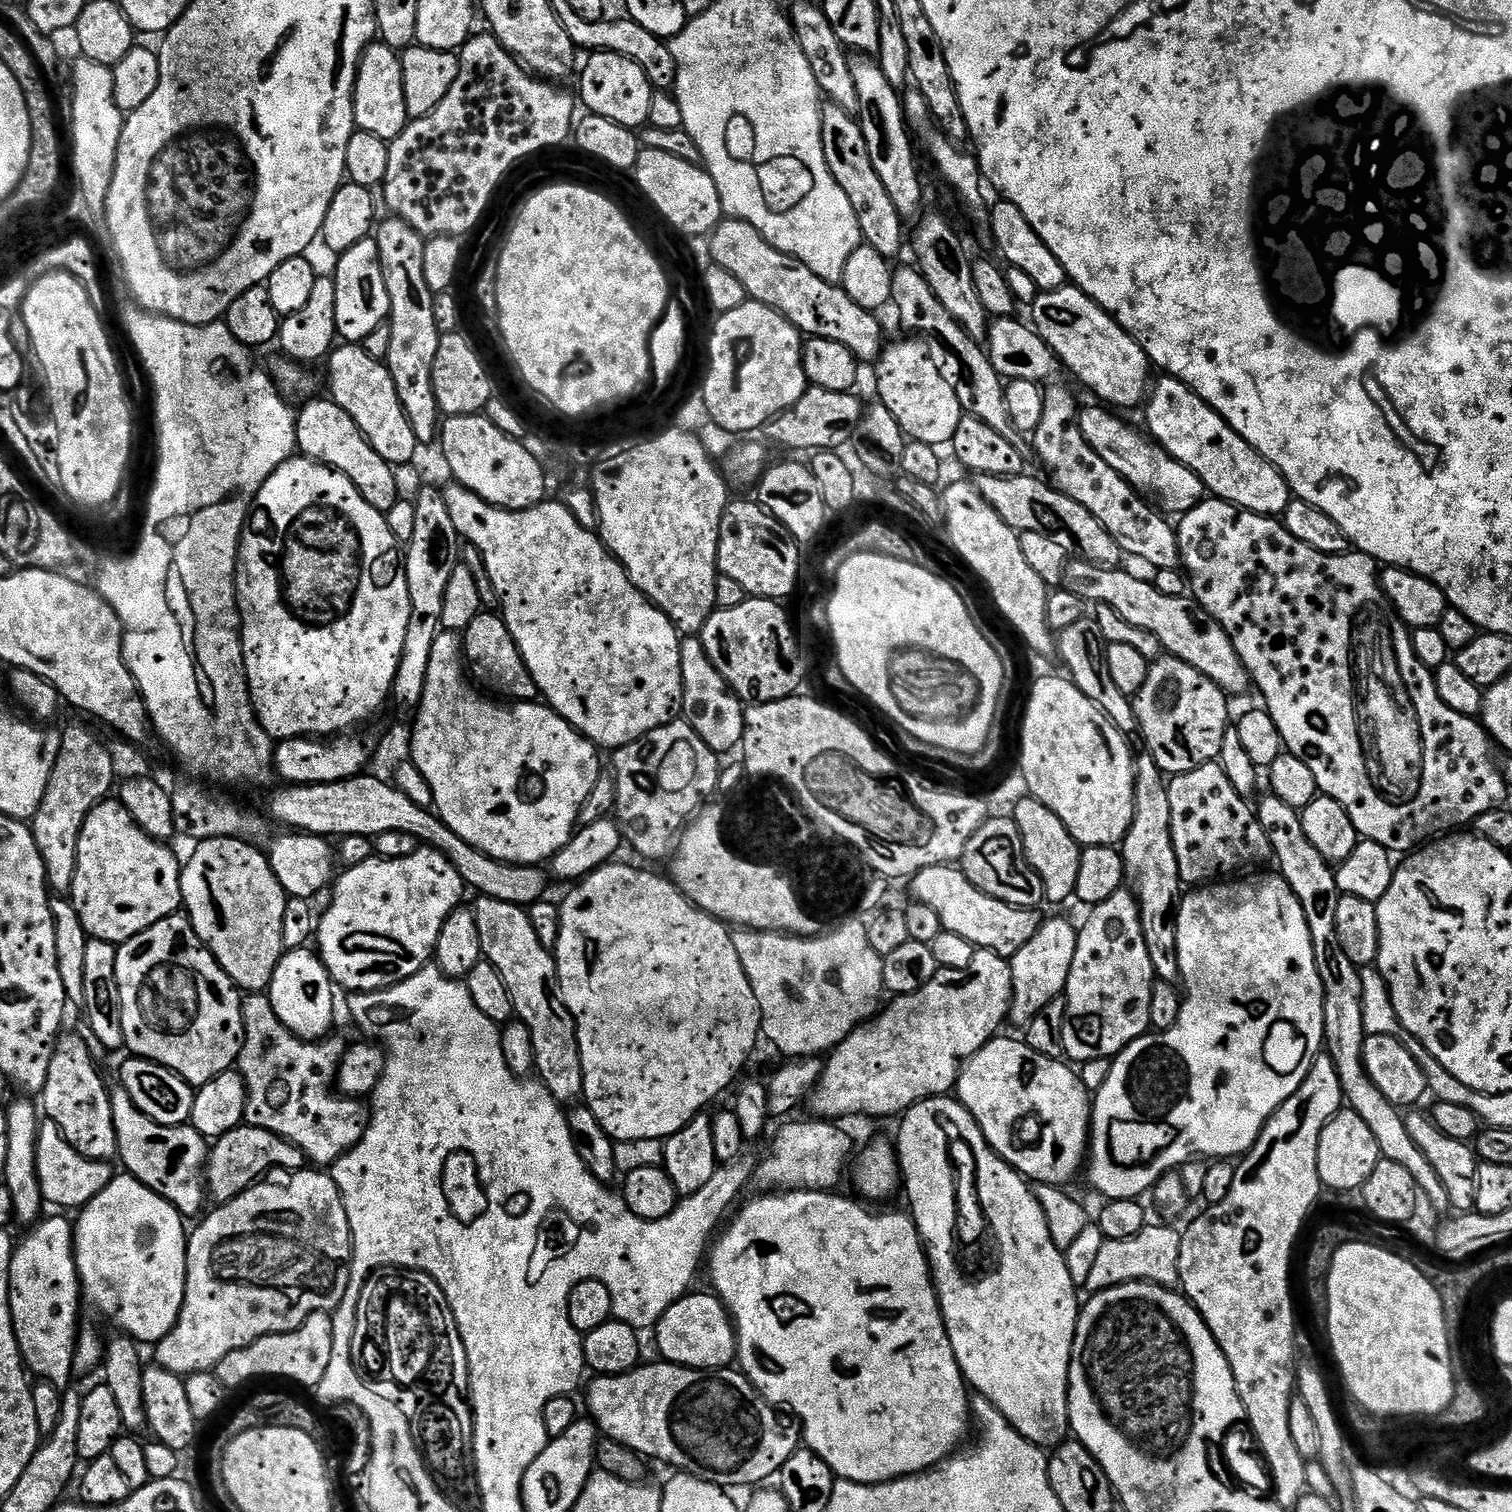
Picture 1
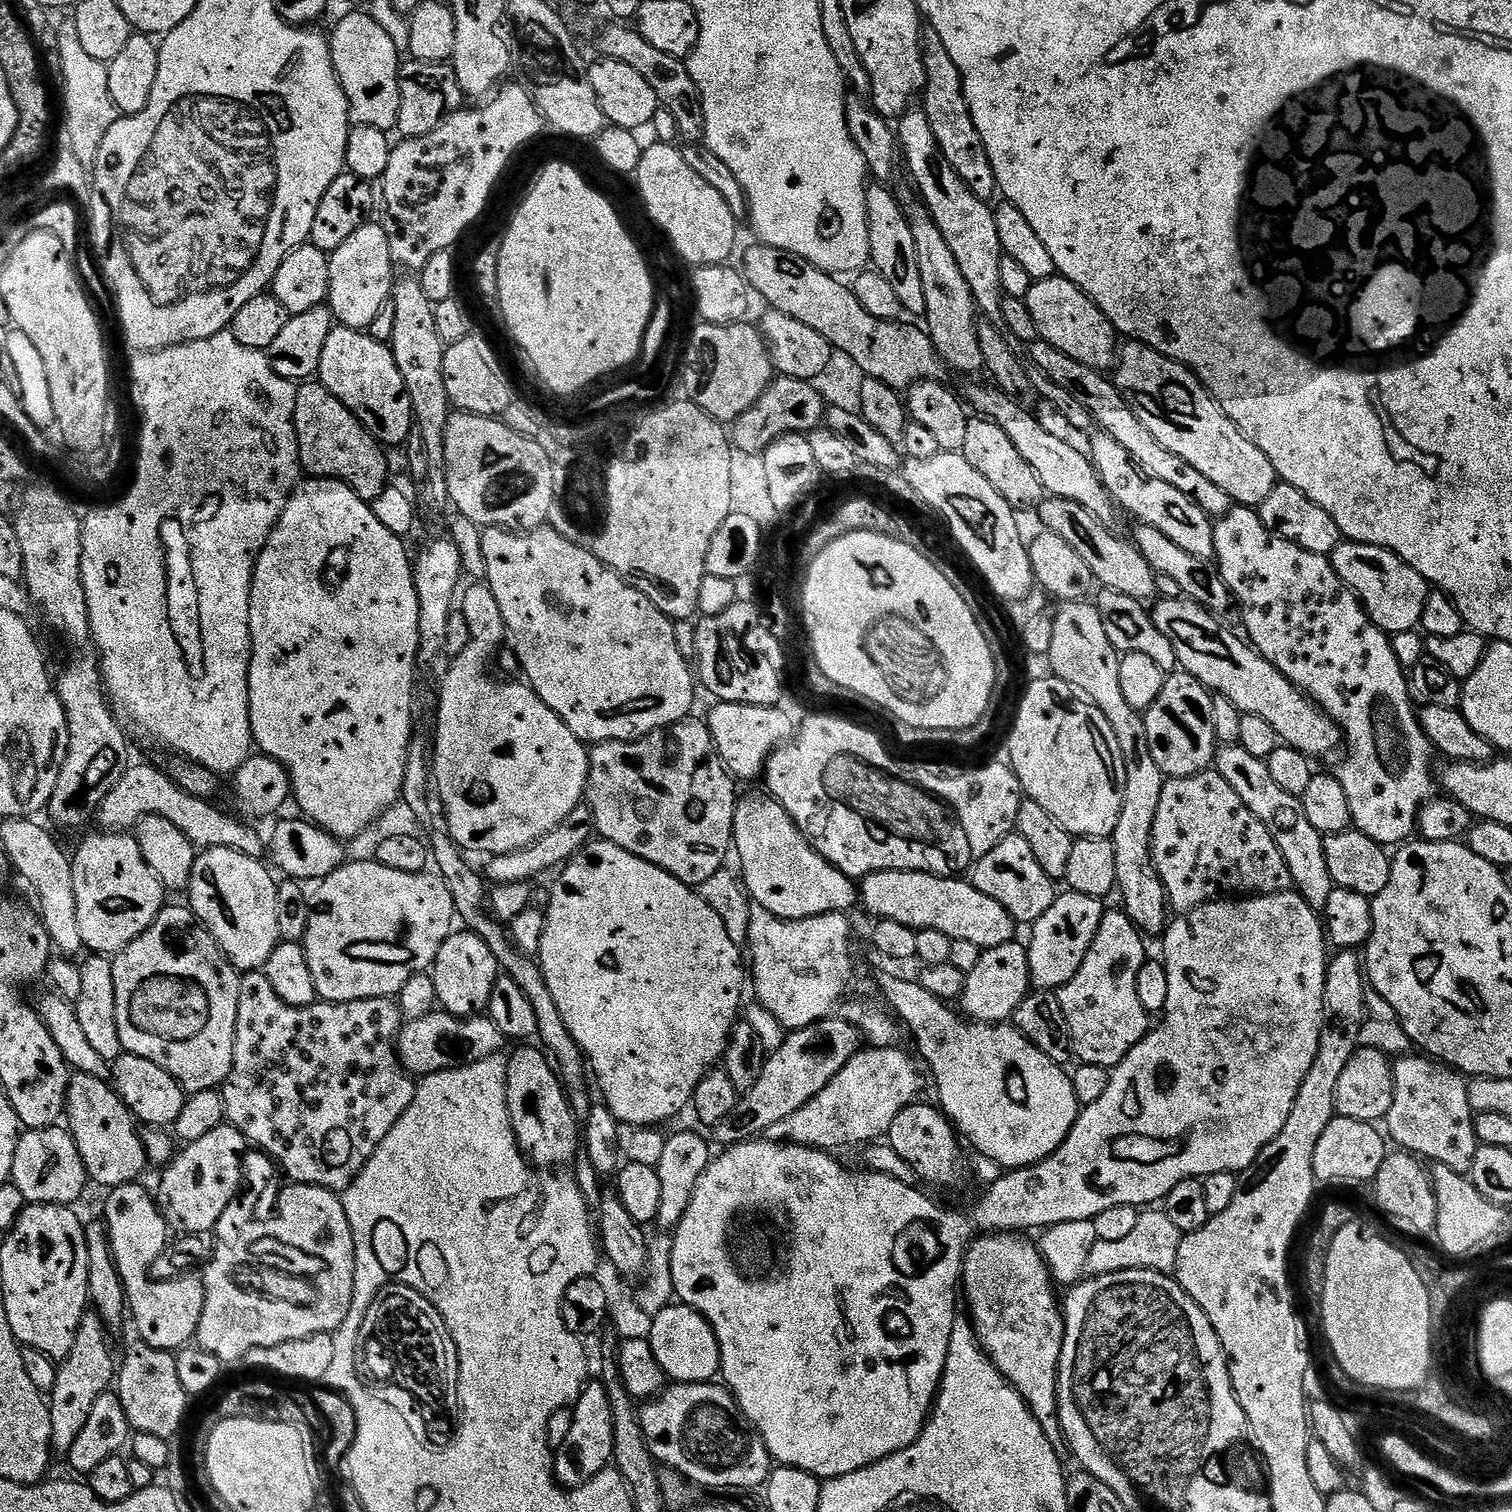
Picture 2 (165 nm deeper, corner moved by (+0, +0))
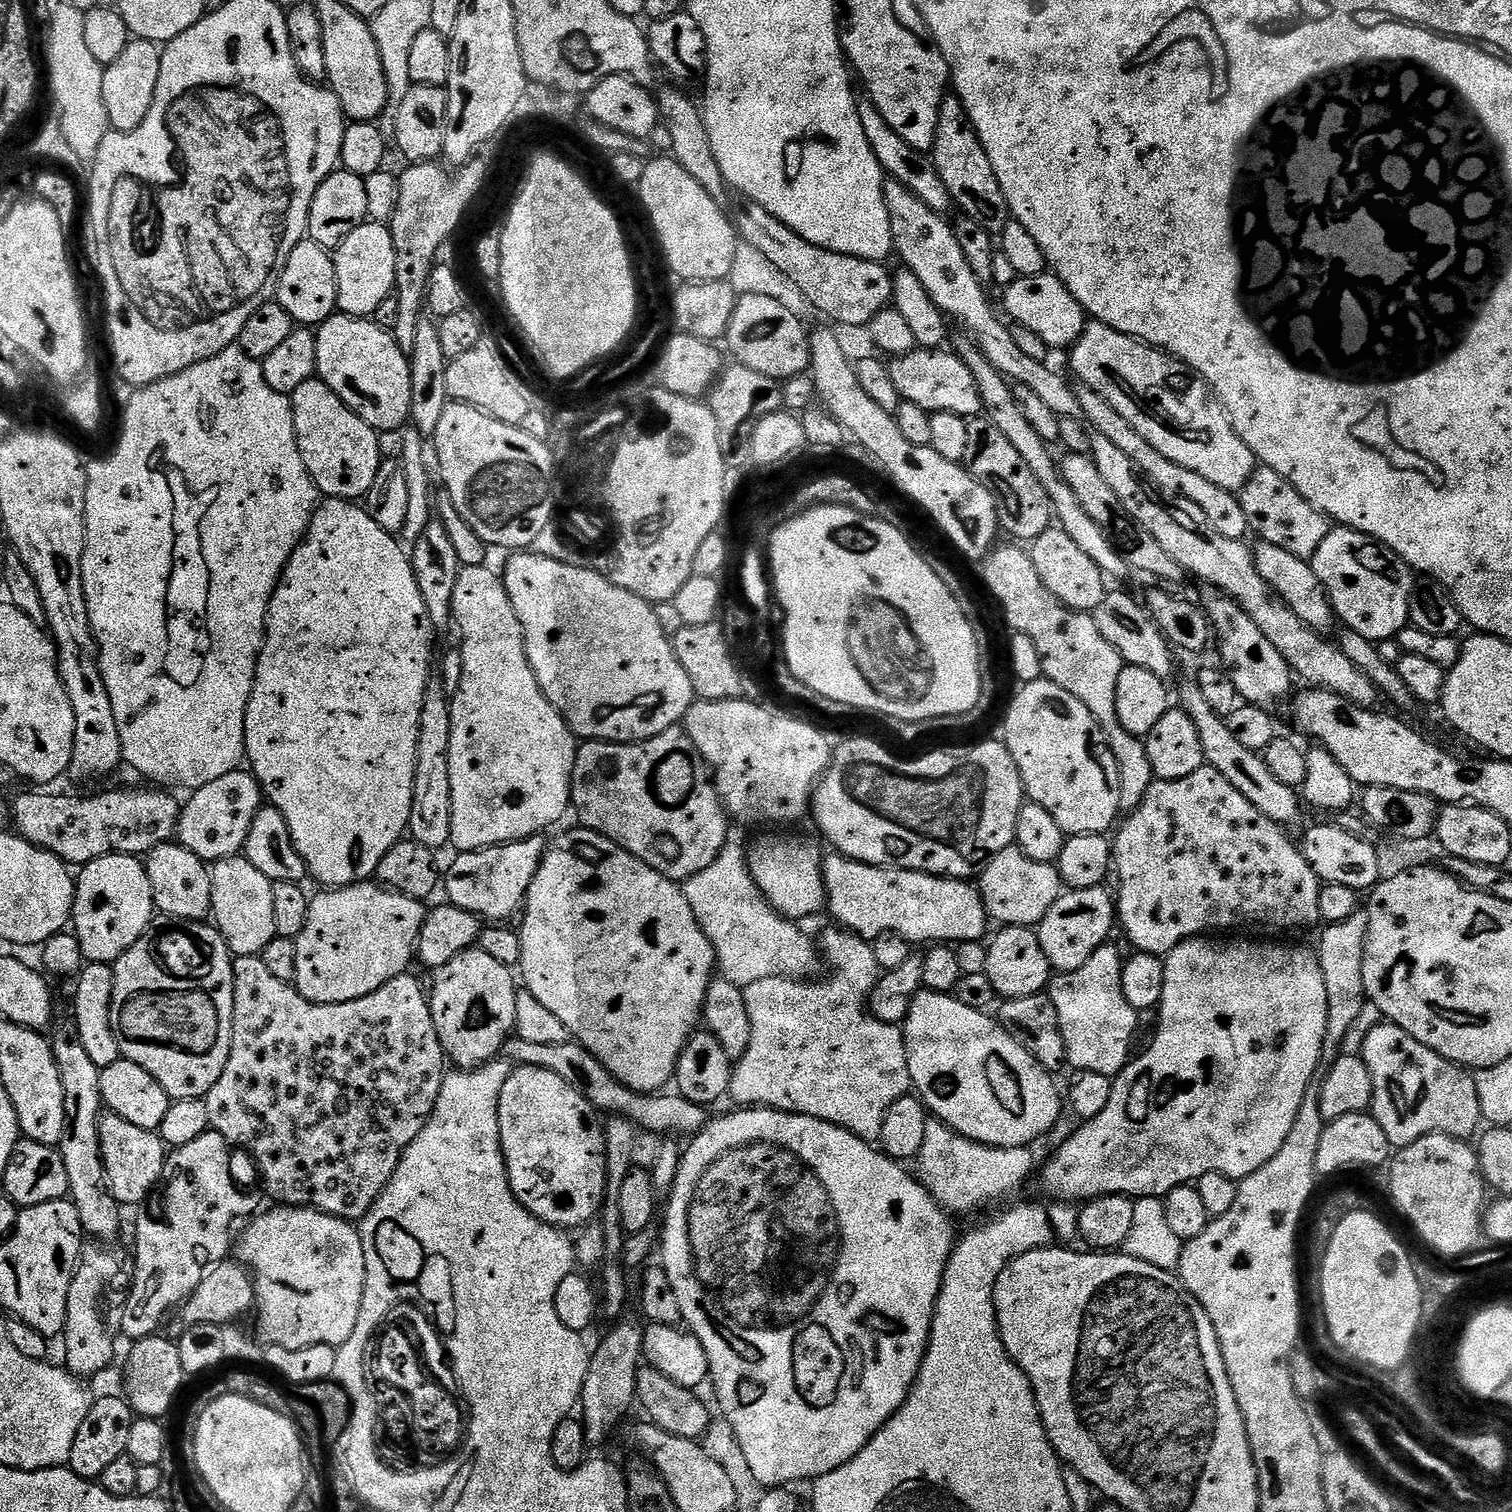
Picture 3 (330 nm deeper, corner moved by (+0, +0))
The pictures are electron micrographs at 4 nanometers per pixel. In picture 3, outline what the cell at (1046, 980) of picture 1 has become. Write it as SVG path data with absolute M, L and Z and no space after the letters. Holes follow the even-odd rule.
M1107 887L1077 888L1065 891L1050 906L1046 918L1042 918L1038 925L1040 945L1046 958L1052 963L1057 973L1078 970L1109 939L1112 924L1117 923L1118 908L1114 903L1114 896L1107 892Z

